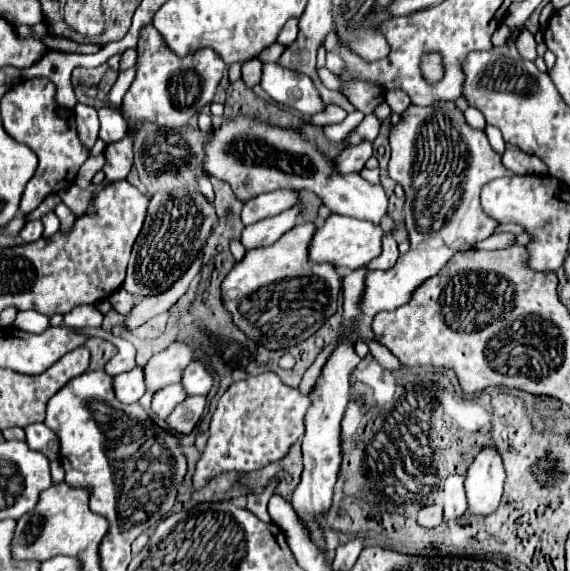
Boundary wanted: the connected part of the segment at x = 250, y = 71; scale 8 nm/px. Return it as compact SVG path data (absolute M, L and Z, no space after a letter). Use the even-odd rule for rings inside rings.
M258 58L246 60L242 66L242 80L248 88L254 88L256 84L260 84L262 78L262 62L258 62Z

